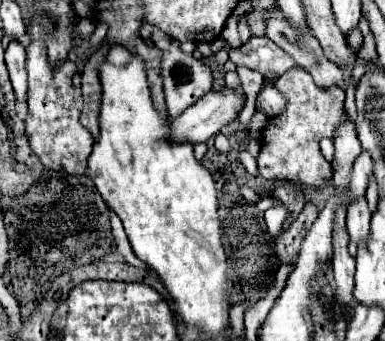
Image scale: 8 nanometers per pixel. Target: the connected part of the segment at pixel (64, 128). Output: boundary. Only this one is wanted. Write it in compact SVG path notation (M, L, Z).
M34 19L32 25L28 25L28 47L26 47L26 69L28 69L28 107L30 107L30 117L26 117L26 133L30 139L32 151L40 157L44 167L54 169L54 171L64 171L68 175L84 175L86 173L86 159L92 151L92 135L90 131L80 123L80 111L82 111L82 93L80 93L80 73L76 63L64 61L56 71L48 63L46 55L46 43L44 37L46 33L54 31L52 23L48 19Z

